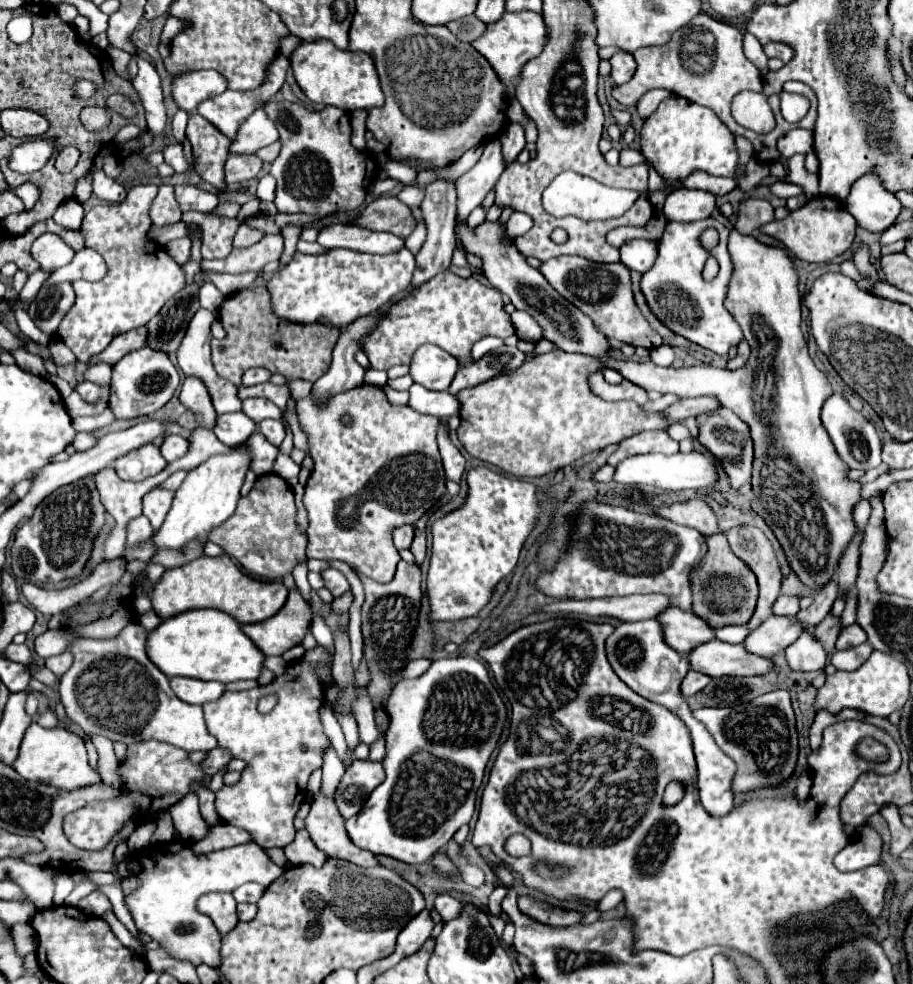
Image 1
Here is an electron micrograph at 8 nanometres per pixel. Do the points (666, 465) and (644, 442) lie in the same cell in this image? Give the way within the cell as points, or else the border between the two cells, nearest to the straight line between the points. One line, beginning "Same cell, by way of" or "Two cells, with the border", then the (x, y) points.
Two cells, with the border (616, 467), (630, 456), (649, 453), (674, 455), (680, 451)

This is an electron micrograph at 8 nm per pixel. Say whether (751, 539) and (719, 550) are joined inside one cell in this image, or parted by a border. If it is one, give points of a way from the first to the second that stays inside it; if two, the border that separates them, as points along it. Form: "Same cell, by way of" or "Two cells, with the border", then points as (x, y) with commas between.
Two cells, with the border (722, 532), (732, 552), (735, 552), (738, 558), (741, 558), (754, 571), (759, 584), (757, 606), (752, 619), (747, 625)

